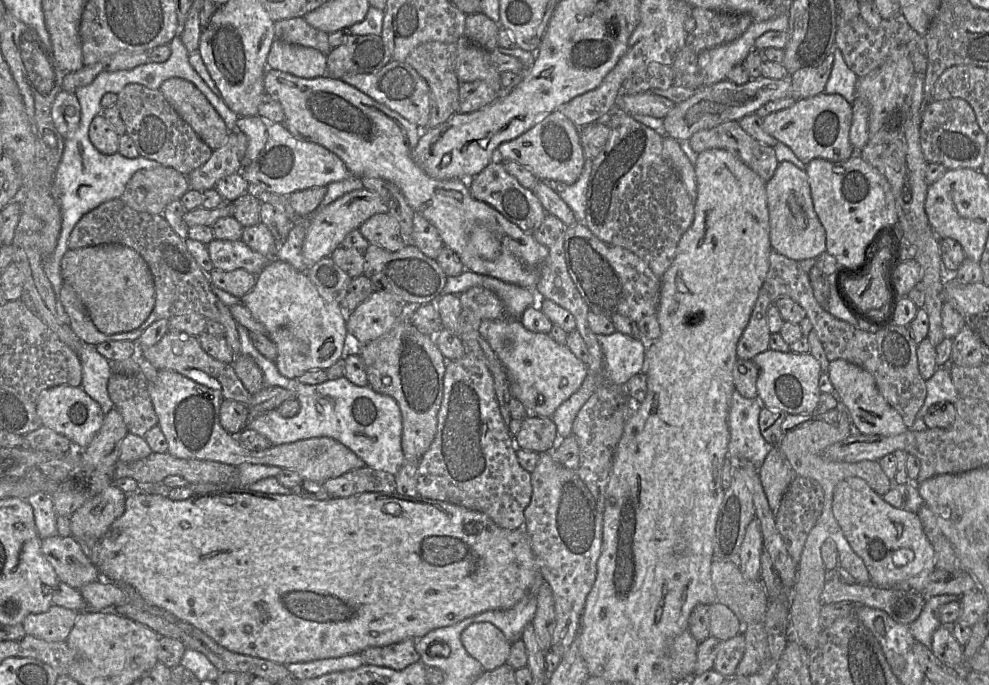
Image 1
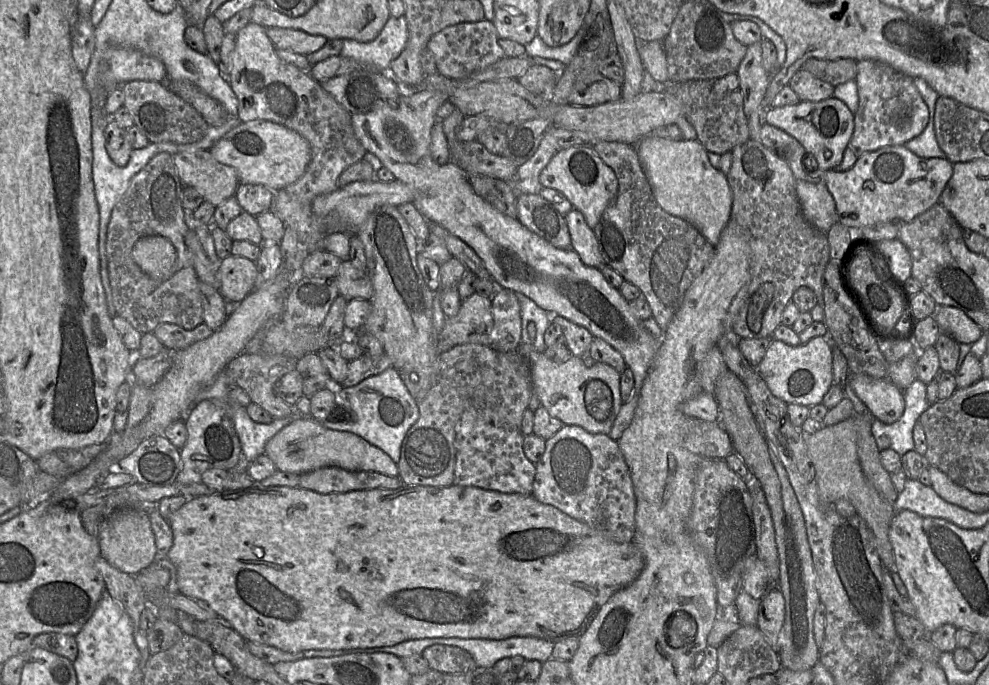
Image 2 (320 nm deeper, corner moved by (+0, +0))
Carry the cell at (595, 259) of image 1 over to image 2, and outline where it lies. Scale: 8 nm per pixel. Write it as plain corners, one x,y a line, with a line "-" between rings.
572,209
564,218
571,237
571,249
579,255
582,263
594,268
603,267
605,262
594,231
586,223
583,214
577,209

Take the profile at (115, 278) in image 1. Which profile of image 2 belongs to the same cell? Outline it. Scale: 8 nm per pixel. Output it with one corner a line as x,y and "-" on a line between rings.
164,236
140,238
132,249
132,257
141,270
155,280
164,281
175,272
177,251

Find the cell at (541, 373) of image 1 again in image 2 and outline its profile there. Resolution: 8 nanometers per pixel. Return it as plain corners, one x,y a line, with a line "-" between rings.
521,343
518,351
523,355
528,355
531,364
532,390
539,397
541,406
546,408
552,417
558,418
565,425
580,426
591,434
609,434
623,404
618,371
605,363
573,355
563,362
556,363
548,359
544,353
536,351
532,344

